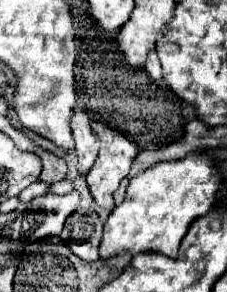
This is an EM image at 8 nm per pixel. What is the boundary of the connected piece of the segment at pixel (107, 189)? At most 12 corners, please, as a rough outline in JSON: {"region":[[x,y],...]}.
{"region":[[91,121],[101,147],[85,181],[95,203],[113,211],[113,193],[139,149]]}

